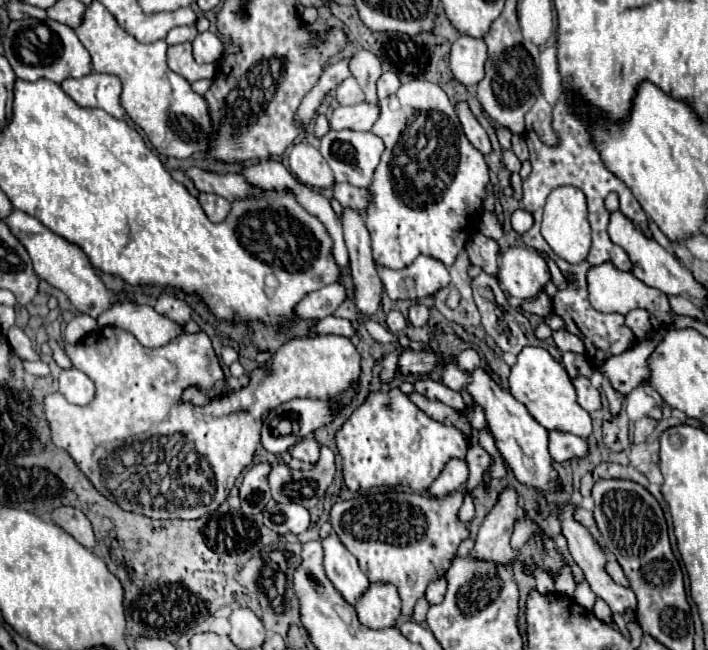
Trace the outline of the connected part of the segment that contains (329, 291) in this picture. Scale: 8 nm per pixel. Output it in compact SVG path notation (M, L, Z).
M334 282L328 284L312 294L308 294L296 308L296 316L300 320L308 320L308 318L316 318L322 320L330 314L334 314L334 310L344 302L346 298L346 288L342 282Z

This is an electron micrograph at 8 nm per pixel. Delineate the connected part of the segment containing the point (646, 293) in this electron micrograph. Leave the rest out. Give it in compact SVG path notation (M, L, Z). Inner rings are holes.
M602 264L602 266L594 266L588 272L588 292L590 292L590 304L598 310L598 312L620 312L620 314L628 314L630 310L636 308L644 308L657 318L657 320L666 326L672 325L671 307L665 294L650 288L646 284L642 284L632 272L620 272L616 270L612 264Z

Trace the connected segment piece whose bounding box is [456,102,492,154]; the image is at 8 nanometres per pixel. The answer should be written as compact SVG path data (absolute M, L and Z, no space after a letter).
M456 102L456 112L458 112L458 118L460 118L460 124L464 128L464 134L468 136L470 144L476 146L482 154L488 154L492 148L490 148L490 140L488 140L488 134L486 130L478 124L478 120L474 118L470 106L466 102Z

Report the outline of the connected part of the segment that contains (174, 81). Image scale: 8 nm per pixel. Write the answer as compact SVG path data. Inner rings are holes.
M92 2L86 8L84 22L76 30L76 34L92 56L94 72L114 74L120 78L122 106L126 108L130 118L144 130L144 134L160 154L190 158L196 152L210 150L216 130L212 126L212 118L208 118L208 102L204 102L204 98L192 90L186 78L168 68L168 44L164 40L150 44L138 42L118 26L116 18L100 2Z

